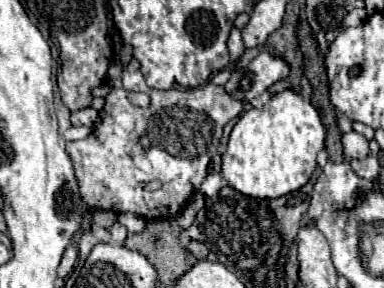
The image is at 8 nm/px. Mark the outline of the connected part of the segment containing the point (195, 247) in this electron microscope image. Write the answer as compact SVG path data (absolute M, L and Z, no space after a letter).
M191 239L191 241L187 241L187 243L185 243L185 249L187 249L187 251L191 251L197 259L205 259L205 257L209 255L207 245L203 245L201 241L193 241L193 239Z

